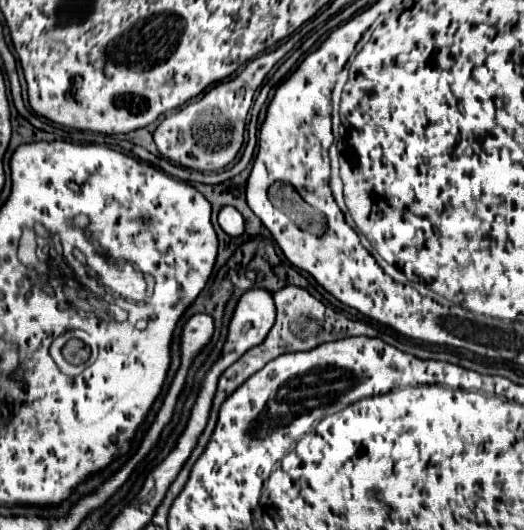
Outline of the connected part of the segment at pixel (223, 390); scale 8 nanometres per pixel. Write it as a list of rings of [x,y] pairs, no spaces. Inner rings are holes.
[[[284,286],[282,290],[274,292],[274,302],[276,302],[276,308],[278,308],[278,316],[276,316],[276,324],[272,326],[268,338],[260,344],[260,346],[254,346],[252,350],[248,350],[238,362],[234,362],[230,366],[230,370],[226,370],[222,376],[220,376],[220,382],[218,382],[218,392],[216,392],[216,398],[214,398],[214,406],[212,406],[212,420],[216,420],[216,412],[220,410],[222,402],[238,388],[242,386],[242,382],[246,382],[254,372],[262,370],[270,360],[278,358],[280,354],[286,354],[286,352],[306,352],[306,350],[312,350],[324,342],[332,342],[332,340],[342,340],[346,336],[378,336],[378,330],[368,326],[368,324],[362,324],[362,322],[352,322],[352,320],[342,320],[342,314],[334,312],[332,308],[326,308],[322,306],[322,302],[318,302],[314,296],[310,296],[304,288],[298,288],[298,286]]]

